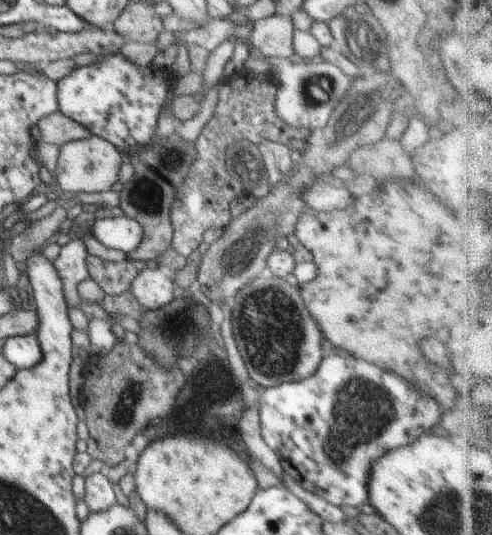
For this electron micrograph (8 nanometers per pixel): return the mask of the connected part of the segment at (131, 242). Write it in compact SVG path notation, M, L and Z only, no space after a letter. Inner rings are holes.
M127 216L96 220L91 231L98 243L126 255L137 249L143 237L141 225Z

